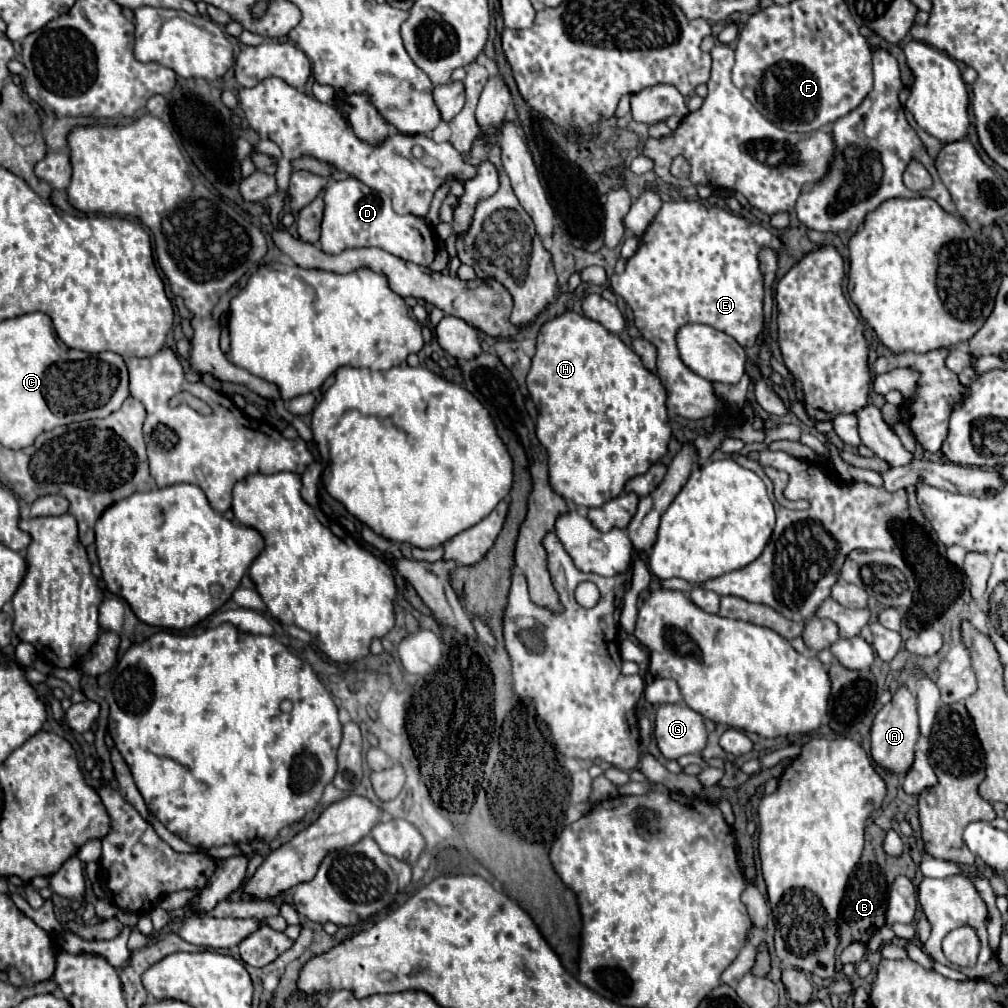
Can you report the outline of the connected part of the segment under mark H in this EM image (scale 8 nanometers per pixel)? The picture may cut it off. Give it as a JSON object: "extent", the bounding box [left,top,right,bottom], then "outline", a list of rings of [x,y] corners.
{"extent":[527,310,671,508],"outline":[[[565,310],[541,326],[527,388],[539,407],[537,438],[549,454],[551,488],[577,506],[593,508],[619,496],[629,478],[645,474],[667,454],[671,426],[659,374],[647,370],[637,352],[623,344],[619,336],[583,314]]]}

